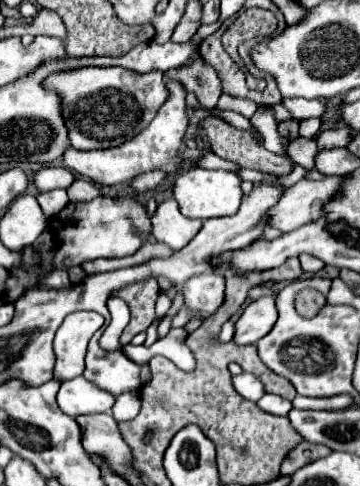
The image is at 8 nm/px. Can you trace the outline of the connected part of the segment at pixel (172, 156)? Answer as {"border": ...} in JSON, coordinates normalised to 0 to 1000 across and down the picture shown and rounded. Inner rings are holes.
{"border":[[[461,165],[461,185],[467,185],[467,210],[439,226],[433,243],[367,288],[322,300],[322,305],[294,305],[294,309],[206,309],[200,300],[178,313],[172,333],[183,346],[250,366],[267,379],[289,383],[317,383],[344,370],[361,370],[394,354],[417,354],[428,346],[456,350],[461,358],[483,358],[500,342],[500,296],[506,280],[522,259],[522,239],[517,239],[517,185],[500,169],[489,165]]]}

